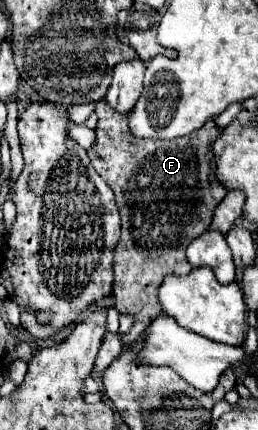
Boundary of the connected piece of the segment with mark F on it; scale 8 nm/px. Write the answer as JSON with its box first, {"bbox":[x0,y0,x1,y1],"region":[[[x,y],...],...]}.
{"bbox":[87,100,227,348],"region":[[[105,100],[95,104],[95,112],[99,116],[95,128],[97,140],[87,152],[97,174],[113,190],[121,214],[121,240],[113,252],[113,298],[119,314],[133,316],[131,330],[121,334],[127,348],[137,342],[153,316],[163,314],[157,300],[161,280],[167,274],[185,276],[191,272],[185,250],[209,228],[213,210],[227,194],[215,178],[215,162],[211,154],[211,144],[221,130],[209,120],[199,132],[183,138],[137,140],[129,134],[127,114],[113,110]]]}

